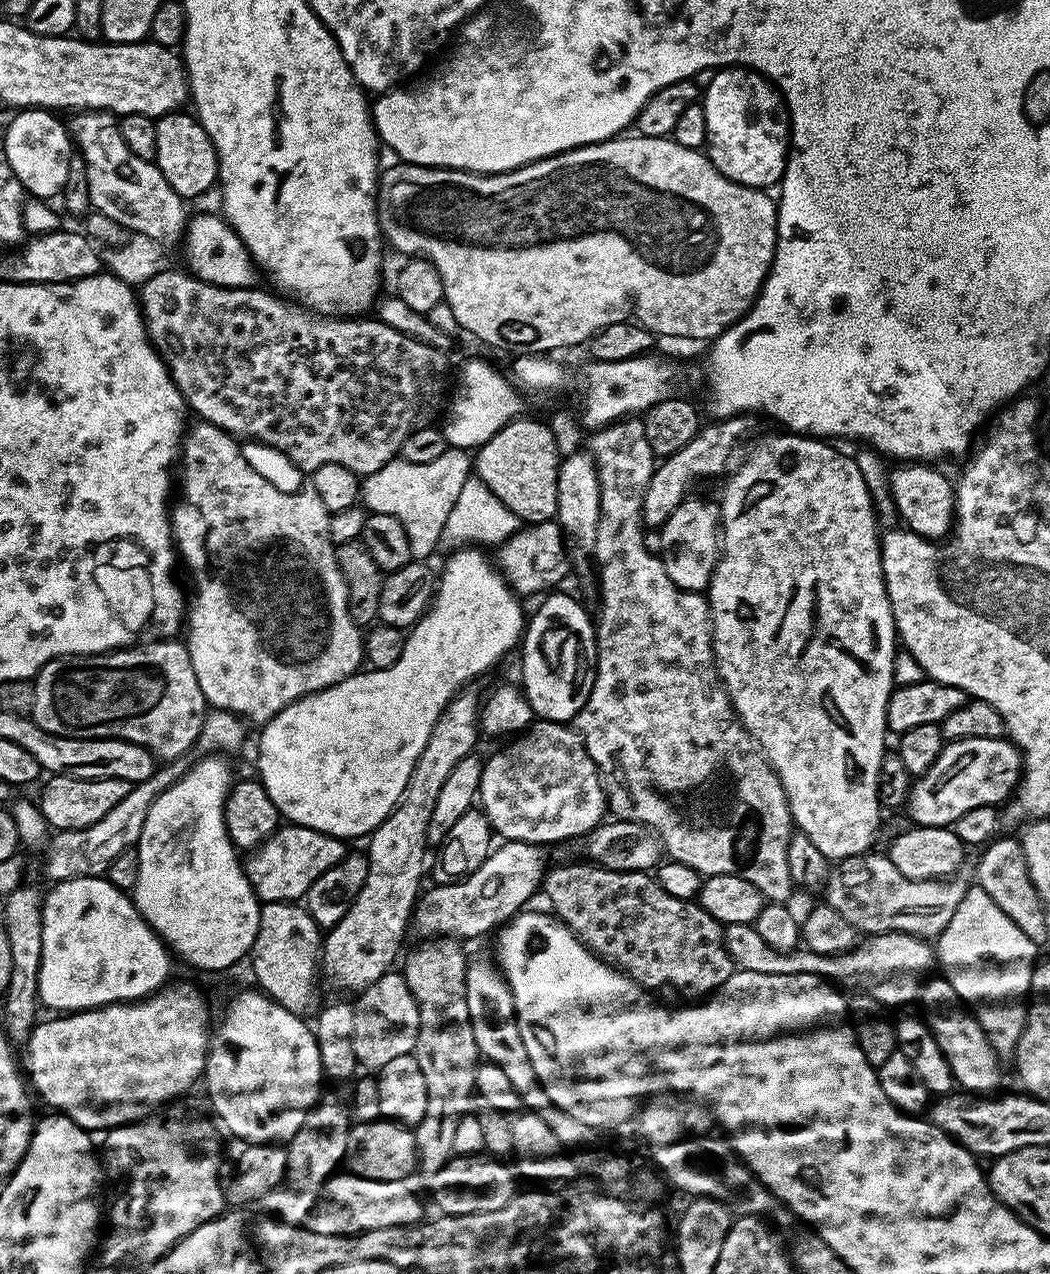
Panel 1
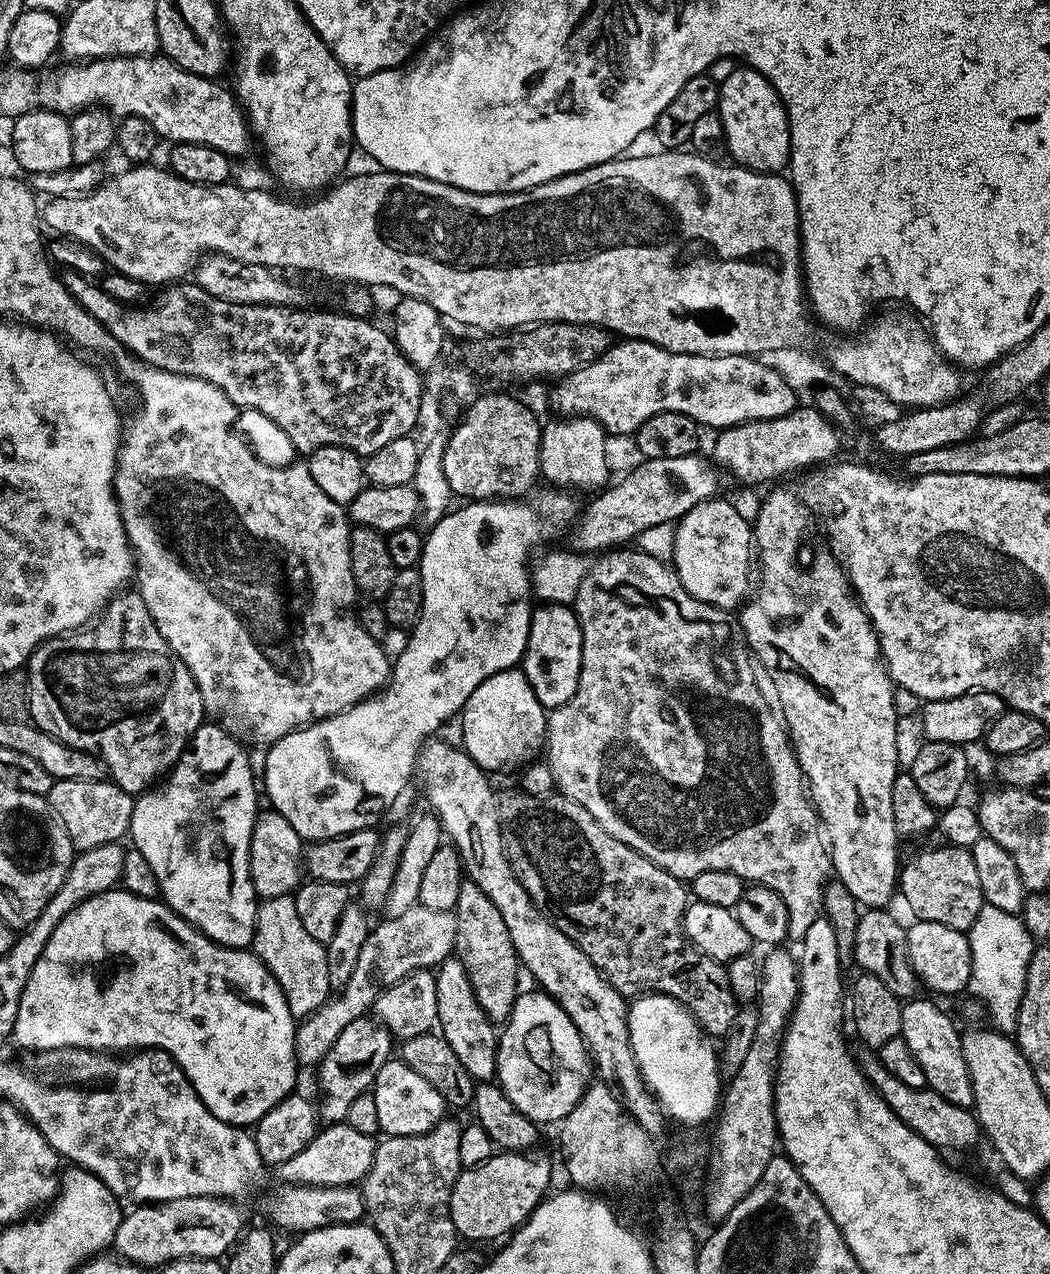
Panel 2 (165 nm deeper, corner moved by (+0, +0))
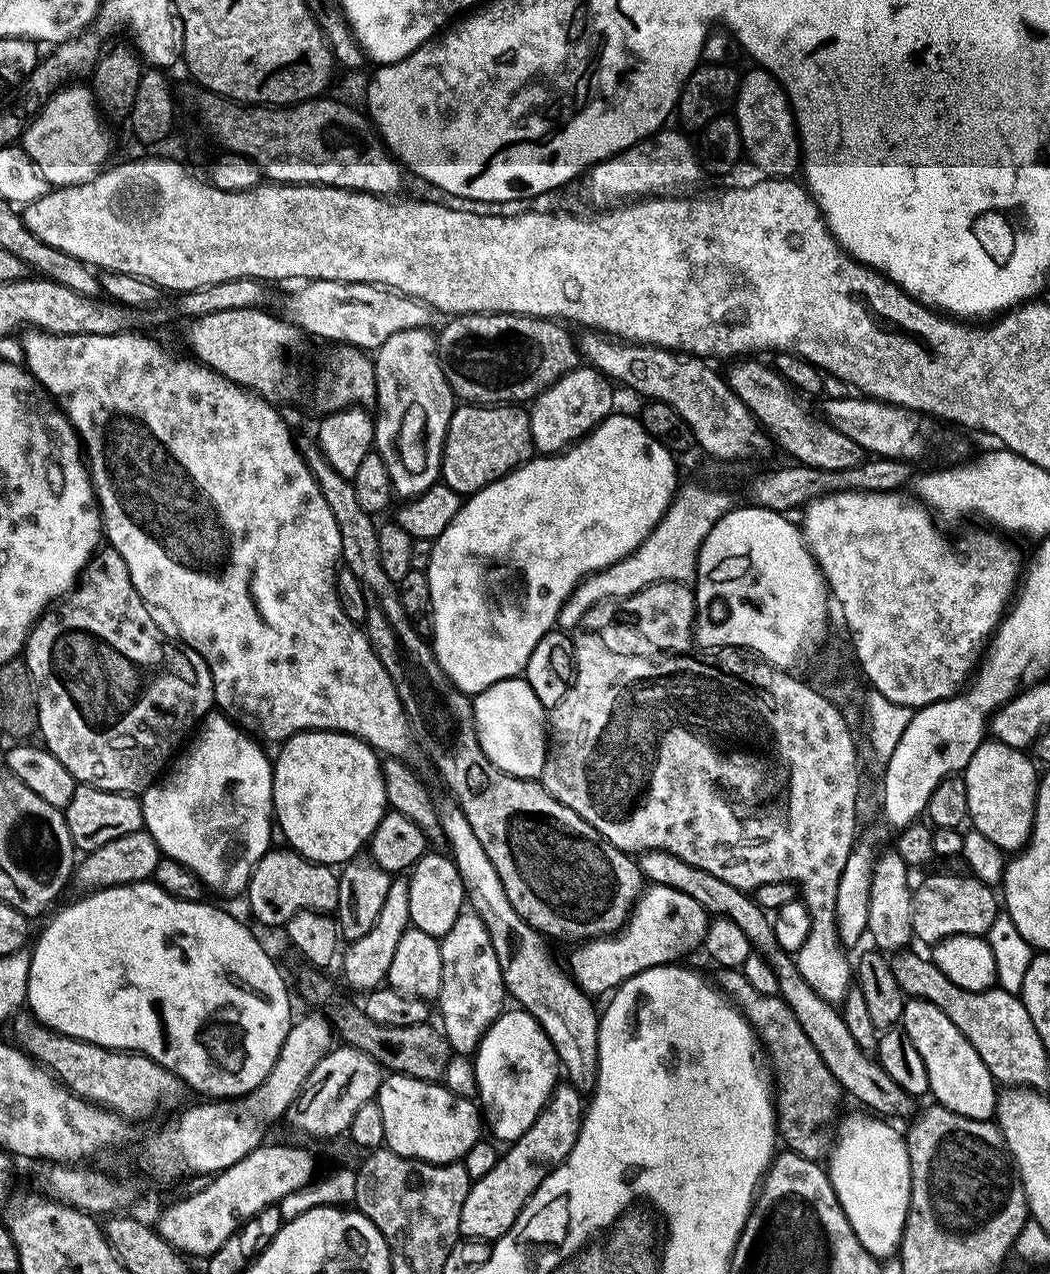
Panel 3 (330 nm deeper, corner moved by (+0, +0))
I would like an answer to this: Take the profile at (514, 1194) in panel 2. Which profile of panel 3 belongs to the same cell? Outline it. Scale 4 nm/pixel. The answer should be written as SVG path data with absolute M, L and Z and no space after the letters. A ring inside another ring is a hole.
M557 1083L548 1104L538 1114L530 1130L526 1130L526 1134L509 1147L512 1149L505 1156L503 1153L497 1159L490 1174L482 1174L482 1178L471 1181L466 1202L462 1202L461 1237L495 1242L505 1236L534 1190L538 1190L541 1182L570 1154L578 1138L585 1107L581 1092L573 1084Z

